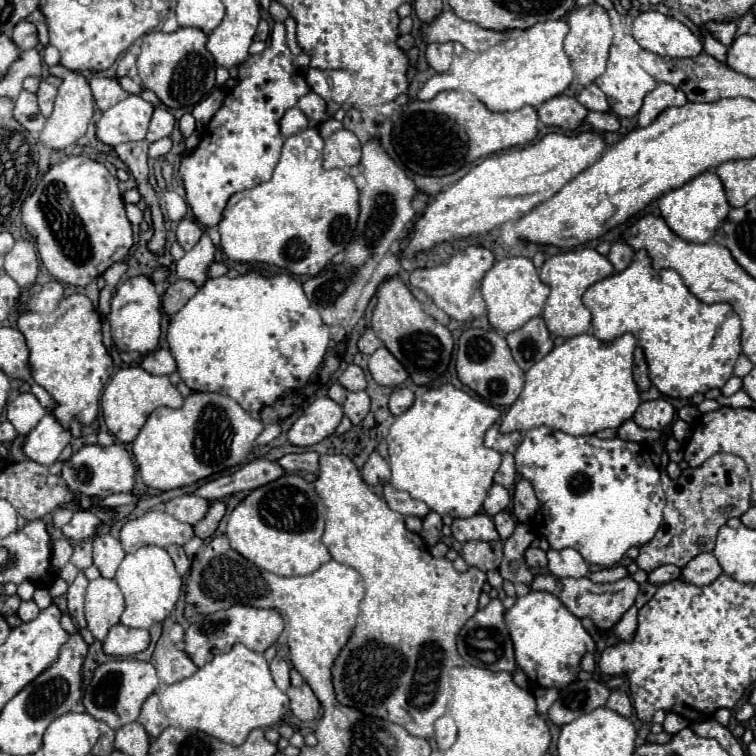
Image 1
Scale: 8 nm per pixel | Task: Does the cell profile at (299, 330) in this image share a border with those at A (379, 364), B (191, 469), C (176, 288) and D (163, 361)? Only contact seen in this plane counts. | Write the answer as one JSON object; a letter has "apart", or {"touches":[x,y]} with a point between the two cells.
{"A":"apart","B":{"touches":[227,396]},"C":{"touches":[185,303]},"D":{"touches":[172,356]}}

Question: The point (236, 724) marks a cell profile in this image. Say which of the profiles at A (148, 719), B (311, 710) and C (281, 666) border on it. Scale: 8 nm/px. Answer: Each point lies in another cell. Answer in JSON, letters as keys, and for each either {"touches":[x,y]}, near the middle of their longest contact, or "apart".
{"A":{"touches":[161,711]},"B":{"touches":[288,701]},"C":{"touches":[273,679]}}

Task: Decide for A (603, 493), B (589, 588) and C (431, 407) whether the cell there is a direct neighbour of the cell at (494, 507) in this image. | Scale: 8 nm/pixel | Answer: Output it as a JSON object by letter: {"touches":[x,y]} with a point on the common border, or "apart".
{"A":"apart","B":"apart","C":{"touches":[486,496]}}

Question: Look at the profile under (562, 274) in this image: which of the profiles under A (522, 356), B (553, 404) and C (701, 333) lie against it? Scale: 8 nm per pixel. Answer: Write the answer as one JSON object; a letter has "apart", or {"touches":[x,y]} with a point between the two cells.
{"A":{"touches":[546,326]},"B":{"touches":[577,334]},"C":{"touches":[583,295]}}

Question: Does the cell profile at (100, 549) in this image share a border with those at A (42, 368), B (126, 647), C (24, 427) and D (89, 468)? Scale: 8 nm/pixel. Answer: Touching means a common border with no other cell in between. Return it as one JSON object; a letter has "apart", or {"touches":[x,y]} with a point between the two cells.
{"A":"apart","B":"apart","C":"apart","D":"apart"}

